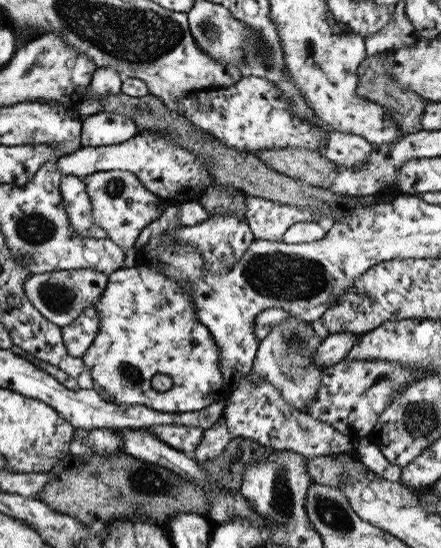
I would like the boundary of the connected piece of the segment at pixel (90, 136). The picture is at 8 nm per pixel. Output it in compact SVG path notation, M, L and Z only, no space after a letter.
M103 111L83 118L80 142L82 147L117 145L135 137L137 132L130 117Z

